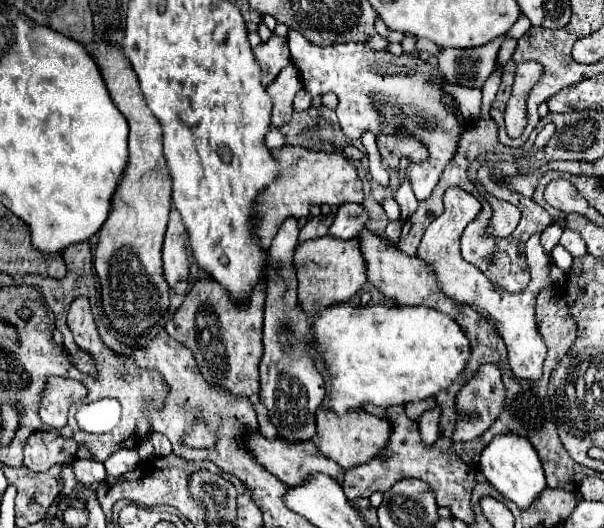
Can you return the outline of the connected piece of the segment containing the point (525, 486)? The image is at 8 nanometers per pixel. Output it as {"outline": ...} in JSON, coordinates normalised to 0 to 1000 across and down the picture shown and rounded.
{"outline":[[[851,822],[828,826],[815,833],[808,848],[801,848],[795,864],[795,894],[834,943],[854,951],[854,958],[861,958],[864,966],[877,962],[904,924],[904,902],[884,845],[868,830],[854,830]]]}

